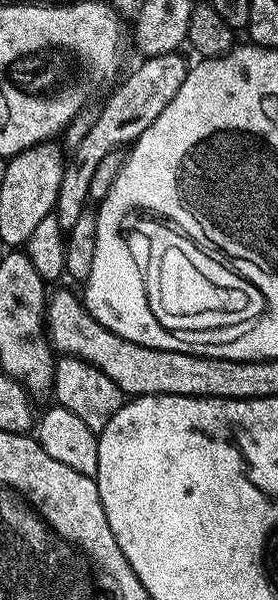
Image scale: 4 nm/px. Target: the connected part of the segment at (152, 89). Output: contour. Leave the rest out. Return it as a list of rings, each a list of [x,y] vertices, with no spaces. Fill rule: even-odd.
[[[169,52],[143,59],[143,64],[101,105],[102,113],[93,123],[92,130],[73,148],[71,156],[74,157],[66,160],[64,178],[60,182],[58,201],[55,202],[53,210],[63,230],[76,226],[76,218],[80,218],[80,214],[87,207],[86,200],[91,199],[92,174],[96,174],[96,166],[100,166],[100,161],[109,152],[122,146],[118,144],[133,145],[138,136],[144,134],[144,130],[148,130],[148,126],[152,126],[156,118],[160,118],[164,106],[172,102],[188,71],[188,64],[180,57],[178,52]]]

